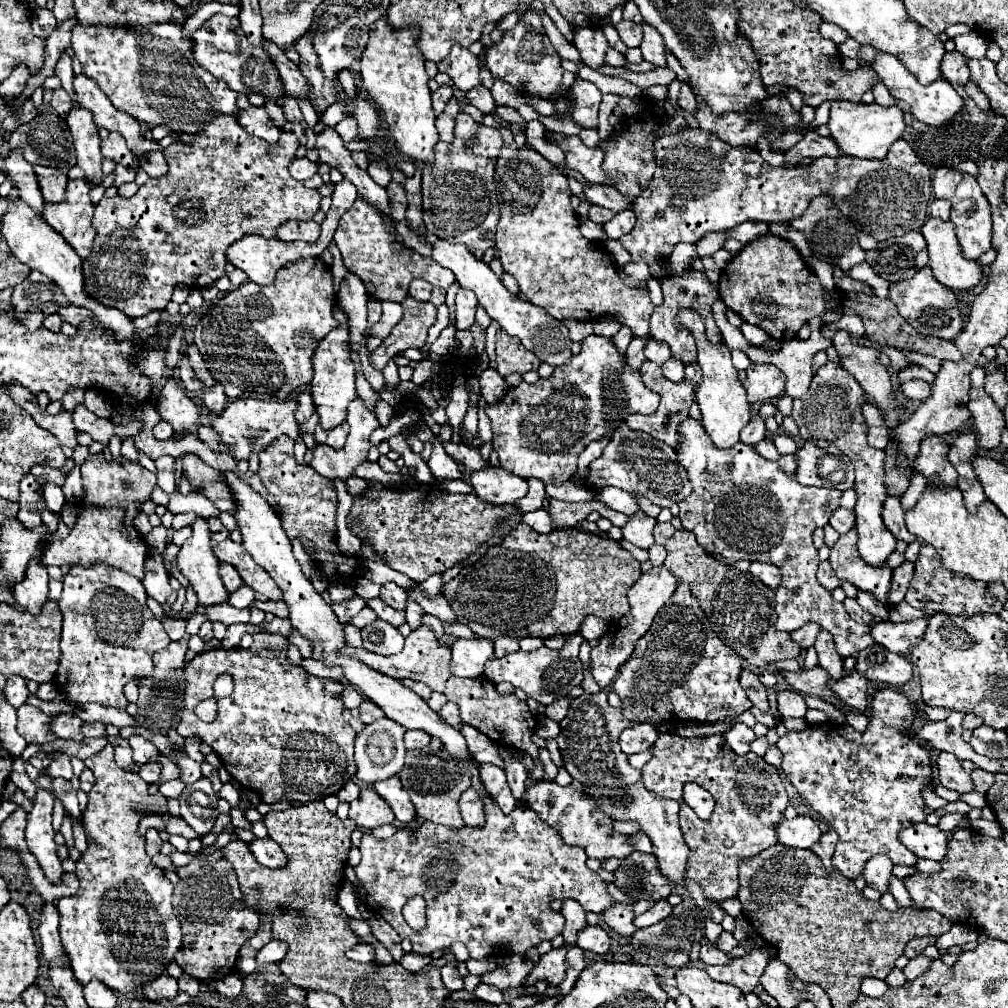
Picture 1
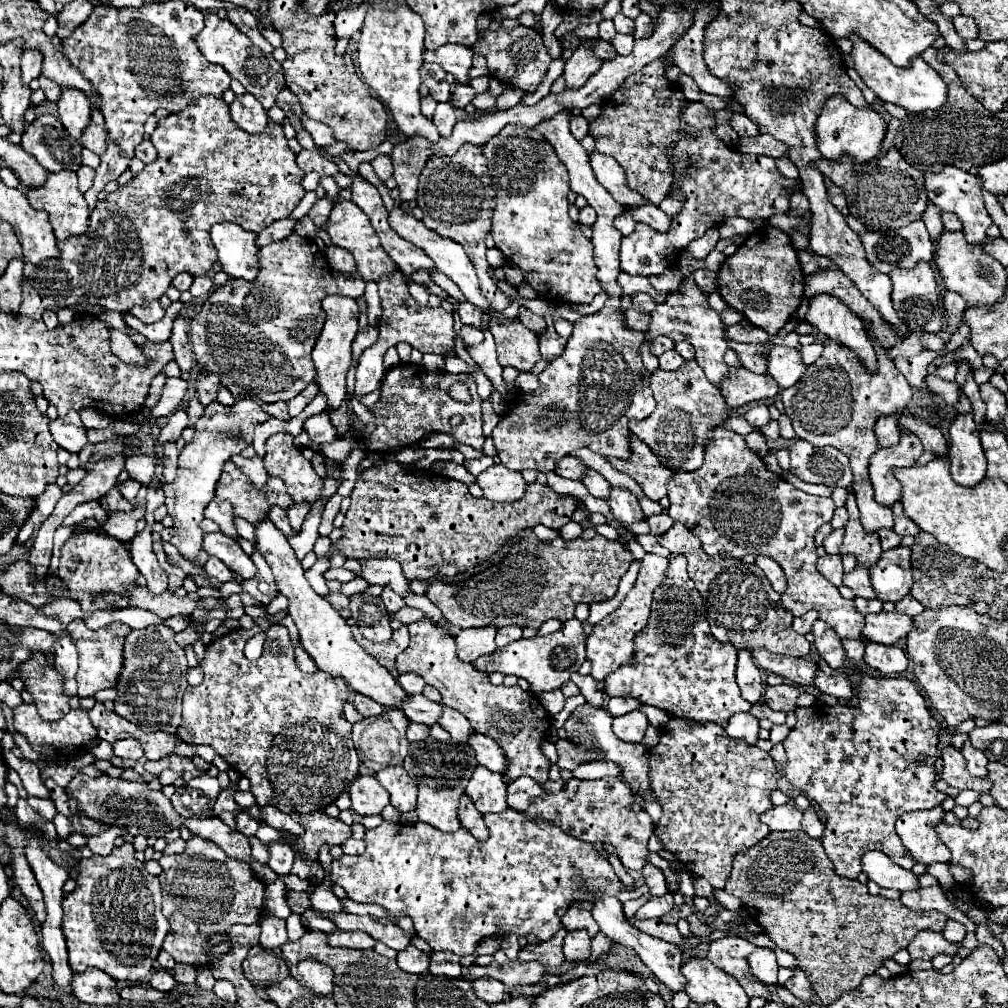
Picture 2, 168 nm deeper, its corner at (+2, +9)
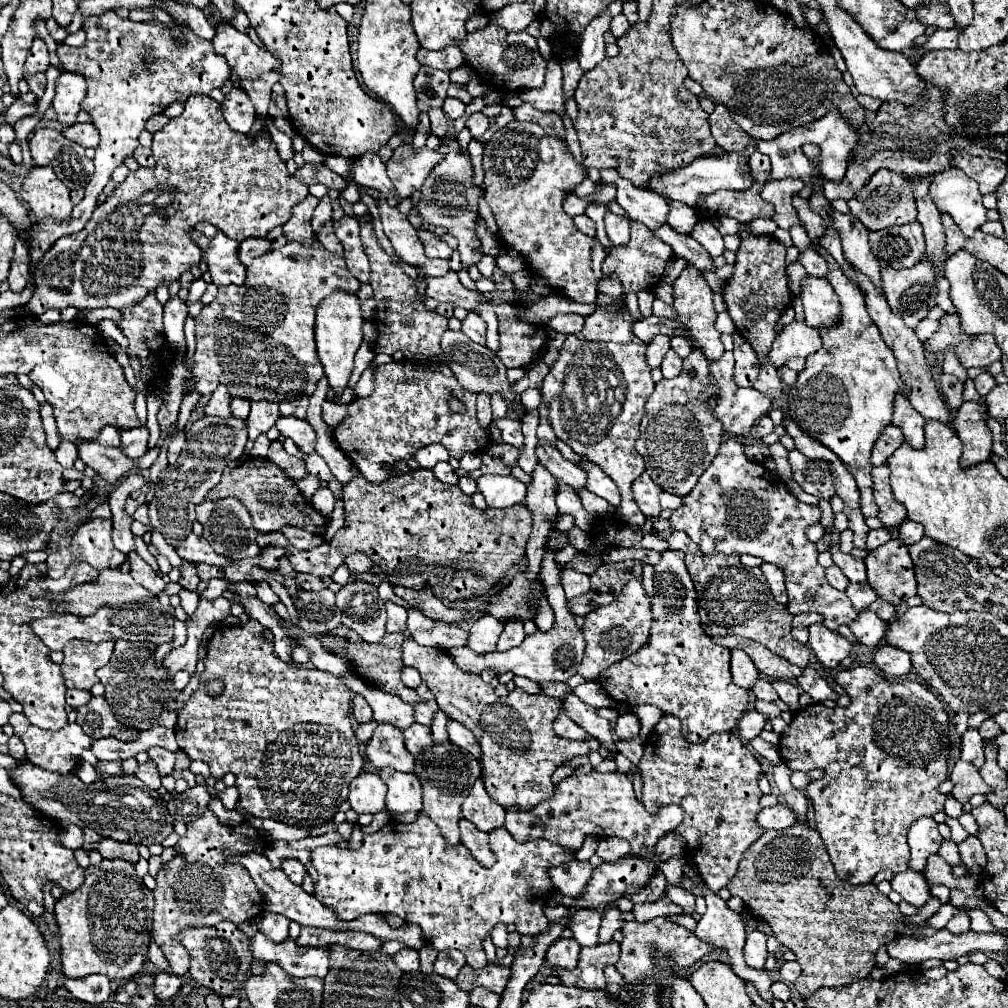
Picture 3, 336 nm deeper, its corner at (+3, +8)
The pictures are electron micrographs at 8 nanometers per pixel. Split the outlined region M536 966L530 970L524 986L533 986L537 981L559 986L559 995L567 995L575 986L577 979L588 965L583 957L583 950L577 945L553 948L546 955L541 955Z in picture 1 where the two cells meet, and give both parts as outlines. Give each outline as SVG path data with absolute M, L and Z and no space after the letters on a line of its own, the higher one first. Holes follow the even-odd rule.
M568 946L553 948L546 955L541 955L541 959L536 966L530 970L529 976L524 981L524 986L533 986L537 981L547 982L552 986L558 986L564 981L567 975Z
M577 945L570 946L567 950L567 959L565 960L567 965L567 975L560 983L559 986L559 995L567 995L567 993L571 992L571 989L575 986L577 979L588 965L587 961L583 957L583 950L580 949Z

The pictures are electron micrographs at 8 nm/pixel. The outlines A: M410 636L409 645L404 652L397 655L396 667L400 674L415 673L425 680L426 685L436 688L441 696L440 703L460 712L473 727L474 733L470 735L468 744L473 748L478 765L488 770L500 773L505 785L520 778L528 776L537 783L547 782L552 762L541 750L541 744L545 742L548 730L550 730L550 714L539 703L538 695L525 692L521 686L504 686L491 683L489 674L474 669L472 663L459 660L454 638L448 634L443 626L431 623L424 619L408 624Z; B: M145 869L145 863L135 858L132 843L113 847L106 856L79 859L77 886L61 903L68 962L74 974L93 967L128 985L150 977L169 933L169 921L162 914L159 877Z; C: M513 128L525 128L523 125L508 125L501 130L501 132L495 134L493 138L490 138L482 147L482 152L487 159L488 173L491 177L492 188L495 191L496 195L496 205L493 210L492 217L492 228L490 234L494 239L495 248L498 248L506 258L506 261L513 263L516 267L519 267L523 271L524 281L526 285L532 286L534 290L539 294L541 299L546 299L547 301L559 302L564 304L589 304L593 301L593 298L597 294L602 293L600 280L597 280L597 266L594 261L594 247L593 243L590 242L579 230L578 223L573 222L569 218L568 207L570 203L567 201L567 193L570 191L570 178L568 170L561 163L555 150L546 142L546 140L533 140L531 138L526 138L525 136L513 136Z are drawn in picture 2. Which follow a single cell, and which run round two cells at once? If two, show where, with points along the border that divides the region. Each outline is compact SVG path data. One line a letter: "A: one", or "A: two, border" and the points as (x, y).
A: two, border (474, 733), (488, 735), (503, 751), (507, 758), (507, 767), (502, 775)
B: one
C: one

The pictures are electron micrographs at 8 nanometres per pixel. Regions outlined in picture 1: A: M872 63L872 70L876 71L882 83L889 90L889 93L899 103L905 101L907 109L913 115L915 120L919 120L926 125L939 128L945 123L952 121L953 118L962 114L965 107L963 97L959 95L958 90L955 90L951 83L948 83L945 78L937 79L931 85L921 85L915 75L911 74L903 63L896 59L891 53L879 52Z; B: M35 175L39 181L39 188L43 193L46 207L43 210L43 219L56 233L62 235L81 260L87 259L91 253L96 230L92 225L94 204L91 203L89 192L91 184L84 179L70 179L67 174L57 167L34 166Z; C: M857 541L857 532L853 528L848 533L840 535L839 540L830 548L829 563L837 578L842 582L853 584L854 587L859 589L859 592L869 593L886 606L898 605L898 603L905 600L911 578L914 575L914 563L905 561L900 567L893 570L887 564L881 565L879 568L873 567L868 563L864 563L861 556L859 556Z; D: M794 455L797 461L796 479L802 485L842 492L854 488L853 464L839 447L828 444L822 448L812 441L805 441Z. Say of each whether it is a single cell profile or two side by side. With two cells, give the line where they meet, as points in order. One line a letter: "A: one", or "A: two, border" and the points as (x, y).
A: one
B: two, border (70, 179), (66, 183), (65, 194), (61, 201), (46, 203)
C: two, border (893, 570), (890, 578), (890, 588), (887, 591), (887, 603), (889, 605)
D: one

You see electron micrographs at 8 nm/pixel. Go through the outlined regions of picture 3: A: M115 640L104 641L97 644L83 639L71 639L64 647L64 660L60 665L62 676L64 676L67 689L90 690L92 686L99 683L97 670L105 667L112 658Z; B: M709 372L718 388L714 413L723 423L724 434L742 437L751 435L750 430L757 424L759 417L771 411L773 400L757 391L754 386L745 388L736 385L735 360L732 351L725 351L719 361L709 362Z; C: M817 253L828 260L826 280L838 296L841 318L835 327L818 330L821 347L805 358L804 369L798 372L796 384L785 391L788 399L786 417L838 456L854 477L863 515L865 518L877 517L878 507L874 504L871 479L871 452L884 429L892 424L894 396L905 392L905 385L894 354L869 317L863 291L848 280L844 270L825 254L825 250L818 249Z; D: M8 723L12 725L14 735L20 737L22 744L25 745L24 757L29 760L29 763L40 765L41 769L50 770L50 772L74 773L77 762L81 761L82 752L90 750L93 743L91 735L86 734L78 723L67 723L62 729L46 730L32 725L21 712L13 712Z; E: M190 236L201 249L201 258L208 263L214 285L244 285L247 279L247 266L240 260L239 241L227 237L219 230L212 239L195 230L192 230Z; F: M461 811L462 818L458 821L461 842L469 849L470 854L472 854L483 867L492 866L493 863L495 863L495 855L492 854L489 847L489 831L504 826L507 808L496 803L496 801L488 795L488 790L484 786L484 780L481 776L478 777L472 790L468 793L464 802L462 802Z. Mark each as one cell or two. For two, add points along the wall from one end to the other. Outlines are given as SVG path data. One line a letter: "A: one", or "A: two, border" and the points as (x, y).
A: one
B: one
C: one
D: one
E: one
F: two, border (462, 818), (467, 818), (478, 828), (488, 833)

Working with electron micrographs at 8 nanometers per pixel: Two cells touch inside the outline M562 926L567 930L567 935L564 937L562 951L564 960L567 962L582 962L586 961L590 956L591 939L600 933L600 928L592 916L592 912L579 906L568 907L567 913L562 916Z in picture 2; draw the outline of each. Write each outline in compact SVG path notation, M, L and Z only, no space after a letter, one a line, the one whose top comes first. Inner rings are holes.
M579 906L568 907L567 913L562 916L562 926L567 931L585 930L591 939L600 933L600 928L592 916L592 912Z
M585 930L567 931L562 945L564 960L577 963L587 962L590 956L590 945L592 945L591 938Z

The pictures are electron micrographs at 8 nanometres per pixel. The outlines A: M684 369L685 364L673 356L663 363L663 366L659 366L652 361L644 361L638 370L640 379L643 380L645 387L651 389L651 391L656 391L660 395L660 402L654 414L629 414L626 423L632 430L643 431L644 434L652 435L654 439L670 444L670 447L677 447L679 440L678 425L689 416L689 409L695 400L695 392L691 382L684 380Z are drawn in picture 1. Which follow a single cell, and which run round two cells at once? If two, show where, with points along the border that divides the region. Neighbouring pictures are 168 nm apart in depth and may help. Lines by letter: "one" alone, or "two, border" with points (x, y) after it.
A: two, border (660, 366), (661, 372), (670, 380), (674, 382), (684, 380)

